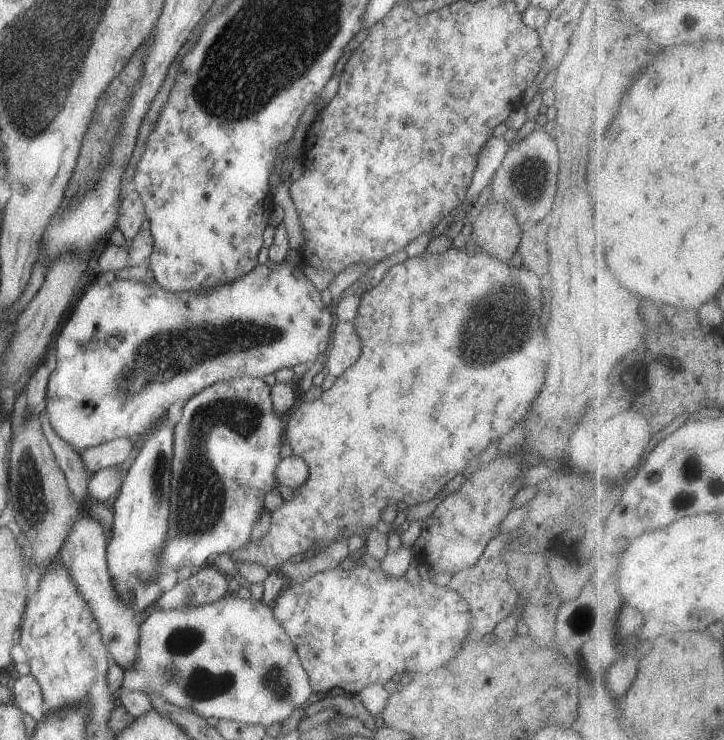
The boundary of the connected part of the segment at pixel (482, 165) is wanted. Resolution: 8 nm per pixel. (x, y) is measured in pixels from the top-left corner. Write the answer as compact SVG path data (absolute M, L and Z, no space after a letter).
M491 137L478 153L476 170L472 174L472 183L466 192L466 204L476 202L482 190L491 182L494 172L504 160L509 143L504 137Z

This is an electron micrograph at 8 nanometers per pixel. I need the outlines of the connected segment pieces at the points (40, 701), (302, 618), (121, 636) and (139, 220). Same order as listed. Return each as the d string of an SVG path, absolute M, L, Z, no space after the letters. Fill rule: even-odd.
M31 673L21 675L11 689L14 693L14 704L22 714L29 716L34 722L40 723L47 711L38 681Z
M362 562L355 563L349 570L338 567L315 574L306 582L290 583L271 607L276 622L286 631L298 652L312 692L330 693L342 689L351 695L358 695L374 683L384 686L397 673L438 670L460 650L472 618L468 604L447 586L438 586L433 579L411 582L406 576L386 576L381 567L373 570Z
M82 512L74 522L68 538L64 540L58 559L70 572L74 584L80 590L84 600L88 602L100 626L102 640L105 642L111 661L128 670L130 666L134 666L134 658L139 658L138 636L140 636L139 626L142 616L136 613L134 608L124 604L122 598L118 598L118 592L114 590L114 582L108 572L106 550L107 540L103 525Z
M136 190L126 194L121 200L120 216L118 216L116 228L122 231L128 244L142 230L142 224L146 219L147 214L140 194Z

